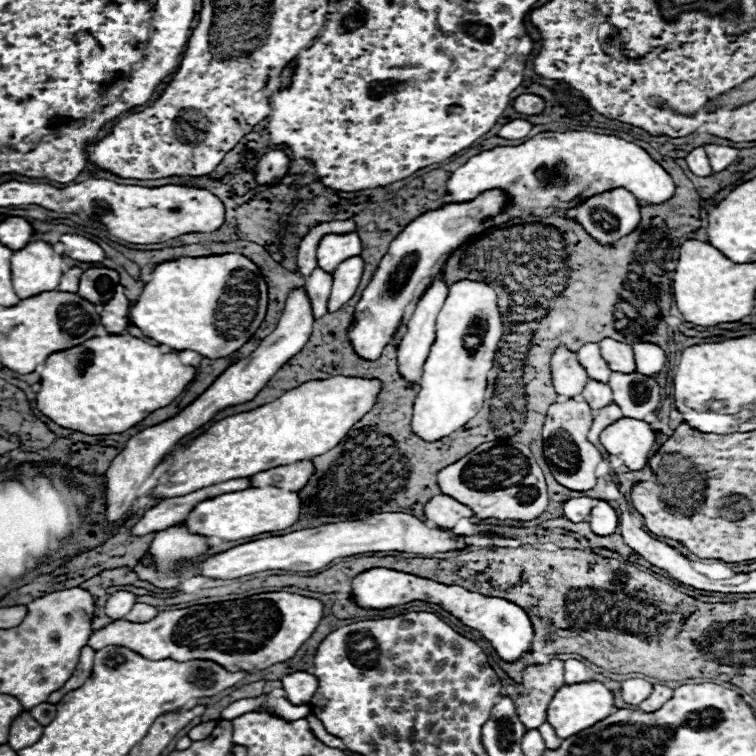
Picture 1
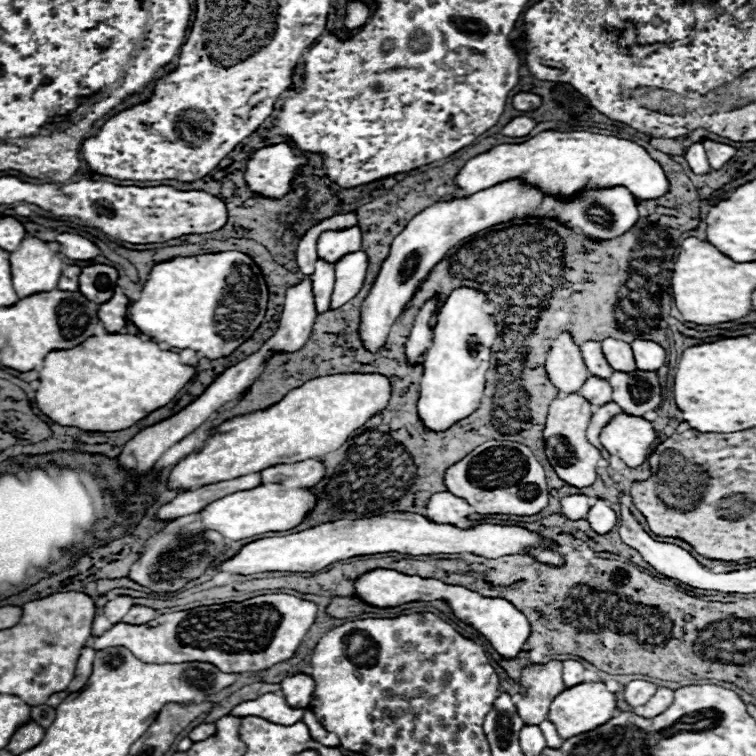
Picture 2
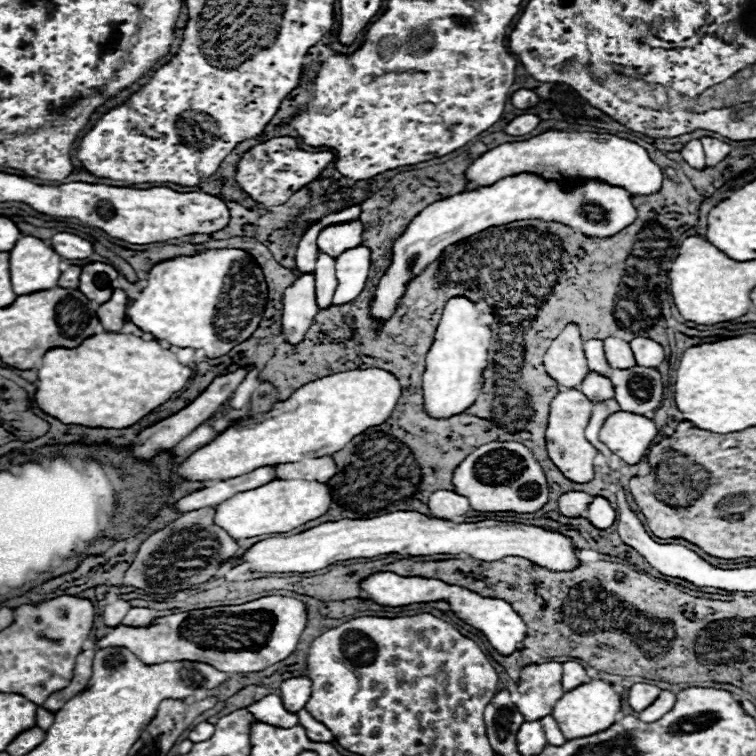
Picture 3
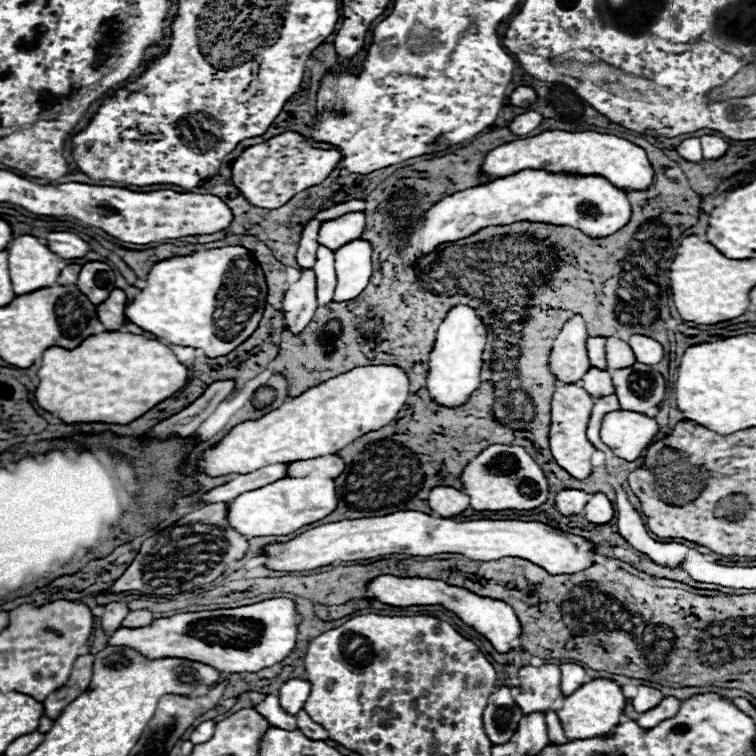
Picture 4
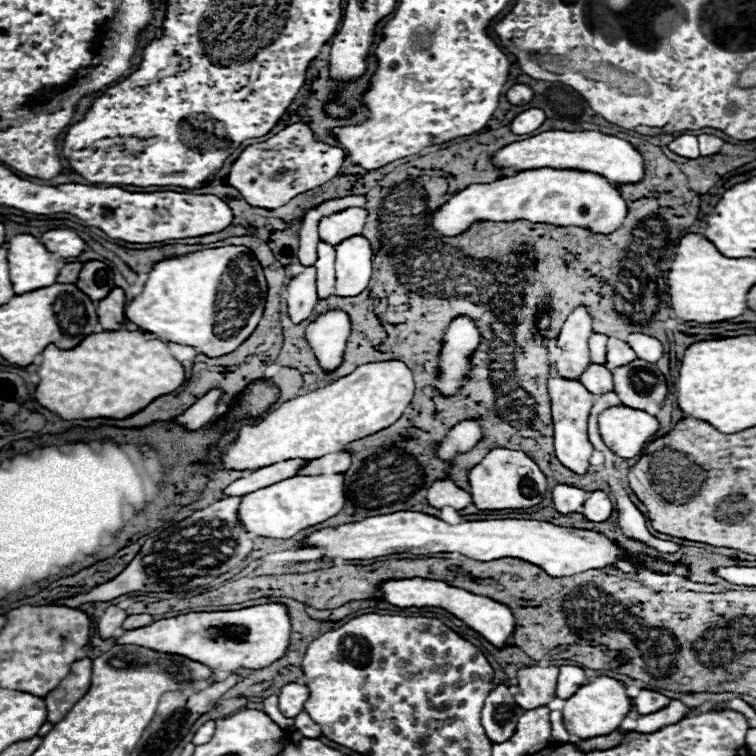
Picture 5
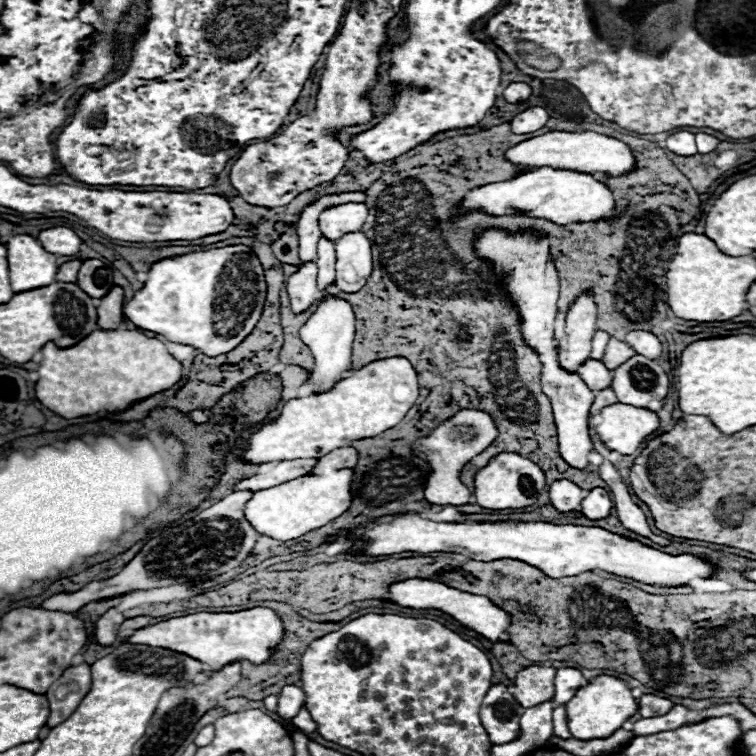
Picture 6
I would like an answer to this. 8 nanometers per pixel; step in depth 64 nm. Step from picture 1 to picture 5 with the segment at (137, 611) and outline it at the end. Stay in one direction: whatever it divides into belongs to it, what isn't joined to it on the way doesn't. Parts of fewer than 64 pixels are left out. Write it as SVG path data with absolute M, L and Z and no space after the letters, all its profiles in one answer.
M132 614L124 620L122 628L124 630L134 630L134 628L142 628L146 624L152 624L152 616L150 614Z

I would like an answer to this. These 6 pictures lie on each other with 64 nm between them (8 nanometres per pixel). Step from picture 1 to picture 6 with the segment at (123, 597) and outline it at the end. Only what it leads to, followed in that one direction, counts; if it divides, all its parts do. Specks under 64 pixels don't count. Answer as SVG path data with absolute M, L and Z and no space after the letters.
M110 608L106 614L102 614L100 620L96 622L96 630L94 630L94 636L96 636L98 644L102 644L102 646L112 644L116 640L116 632L118 632L118 628L124 620L126 618L116 608Z

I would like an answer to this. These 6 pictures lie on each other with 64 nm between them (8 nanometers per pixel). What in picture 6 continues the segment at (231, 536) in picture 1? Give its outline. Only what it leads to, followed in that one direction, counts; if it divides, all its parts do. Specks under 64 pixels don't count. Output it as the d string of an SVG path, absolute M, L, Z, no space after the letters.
M336 470L326 476L300 476L294 480L288 480L284 484L258 490L254 496L248 500L244 506L244 518L256 528L256 532L276 538L276 540L294 540L314 528L320 528L328 524L330 520L338 518L342 512L346 512L352 504L352 494L350 494L350 478L352 470Z

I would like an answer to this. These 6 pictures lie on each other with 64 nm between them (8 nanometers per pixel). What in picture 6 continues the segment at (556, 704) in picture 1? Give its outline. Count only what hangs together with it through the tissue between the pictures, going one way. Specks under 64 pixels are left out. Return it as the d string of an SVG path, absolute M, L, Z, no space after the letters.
M598 676L590 684L582 686L572 700L564 704L568 730L578 740L594 740L594 738L608 738L614 730L618 730L630 716L638 712L638 704L630 694L630 688L624 680L614 676Z

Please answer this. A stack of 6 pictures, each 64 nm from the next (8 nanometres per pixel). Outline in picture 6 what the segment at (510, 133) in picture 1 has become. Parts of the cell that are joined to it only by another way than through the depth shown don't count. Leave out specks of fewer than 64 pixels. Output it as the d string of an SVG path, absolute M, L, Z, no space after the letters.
M534 106L534 108L528 108L528 110L520 112L520 114L516 114L514 120L510 122L510 128L516 134L530 134L530 132L540 130L548 122L548 118L550 116L546 114L544 108Z

